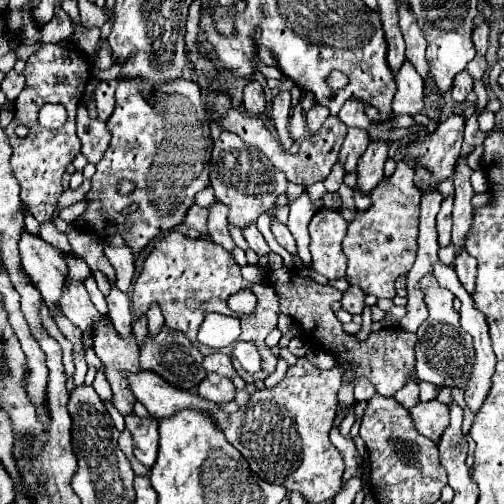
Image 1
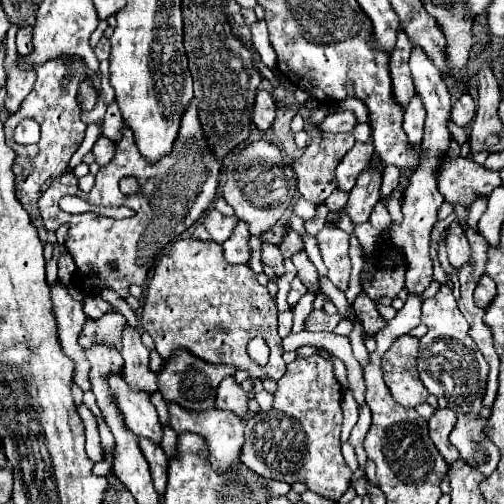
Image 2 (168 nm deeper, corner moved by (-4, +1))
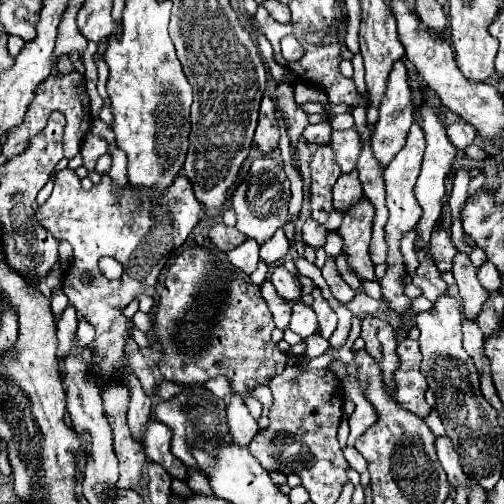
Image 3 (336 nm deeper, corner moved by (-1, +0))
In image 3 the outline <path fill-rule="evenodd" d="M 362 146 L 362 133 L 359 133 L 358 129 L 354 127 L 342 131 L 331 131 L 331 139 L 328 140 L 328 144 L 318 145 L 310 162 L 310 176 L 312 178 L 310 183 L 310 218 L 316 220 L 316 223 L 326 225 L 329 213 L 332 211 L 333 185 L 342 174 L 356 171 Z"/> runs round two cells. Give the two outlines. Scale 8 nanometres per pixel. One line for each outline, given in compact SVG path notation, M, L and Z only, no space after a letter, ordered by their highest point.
M351 127L342 131L331 131L331 145L335 163L341 169L342 174L356 171L358 158L362 152L362 133Z
M330 144L318 145L310 162L312 178L310 196L310 218L316 223L326 225L329 213L332 211L332 189L338 178L342 176L341 169L335 163Z

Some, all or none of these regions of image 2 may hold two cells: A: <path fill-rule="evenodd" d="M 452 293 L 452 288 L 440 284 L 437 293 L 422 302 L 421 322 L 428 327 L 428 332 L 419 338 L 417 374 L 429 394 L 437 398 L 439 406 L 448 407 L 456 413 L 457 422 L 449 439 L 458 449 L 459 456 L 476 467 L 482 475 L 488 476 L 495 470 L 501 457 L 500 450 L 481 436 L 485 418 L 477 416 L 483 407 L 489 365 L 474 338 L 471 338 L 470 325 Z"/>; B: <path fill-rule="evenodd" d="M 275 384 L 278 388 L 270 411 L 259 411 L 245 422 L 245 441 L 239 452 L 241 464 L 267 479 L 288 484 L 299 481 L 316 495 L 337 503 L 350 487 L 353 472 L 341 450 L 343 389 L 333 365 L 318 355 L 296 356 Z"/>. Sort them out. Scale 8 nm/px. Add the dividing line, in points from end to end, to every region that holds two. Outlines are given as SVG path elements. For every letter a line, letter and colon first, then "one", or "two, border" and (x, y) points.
A: one
B: one

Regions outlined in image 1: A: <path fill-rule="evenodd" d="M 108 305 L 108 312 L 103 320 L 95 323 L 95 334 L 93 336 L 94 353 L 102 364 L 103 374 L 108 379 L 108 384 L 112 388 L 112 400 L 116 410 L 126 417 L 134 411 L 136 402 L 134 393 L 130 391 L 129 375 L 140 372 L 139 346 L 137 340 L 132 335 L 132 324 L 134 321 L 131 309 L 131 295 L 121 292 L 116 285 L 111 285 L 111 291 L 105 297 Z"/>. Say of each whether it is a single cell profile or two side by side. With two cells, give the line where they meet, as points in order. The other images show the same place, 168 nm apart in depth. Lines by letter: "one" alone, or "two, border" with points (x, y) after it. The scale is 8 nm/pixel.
A: two, border (104, 317), (111, 322), (113, 328), (122, 337), (131, 335)

